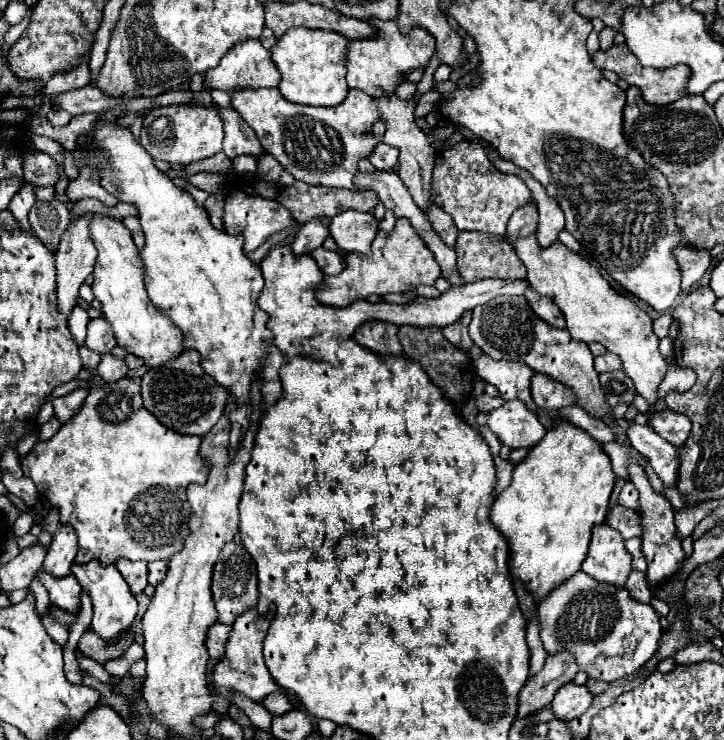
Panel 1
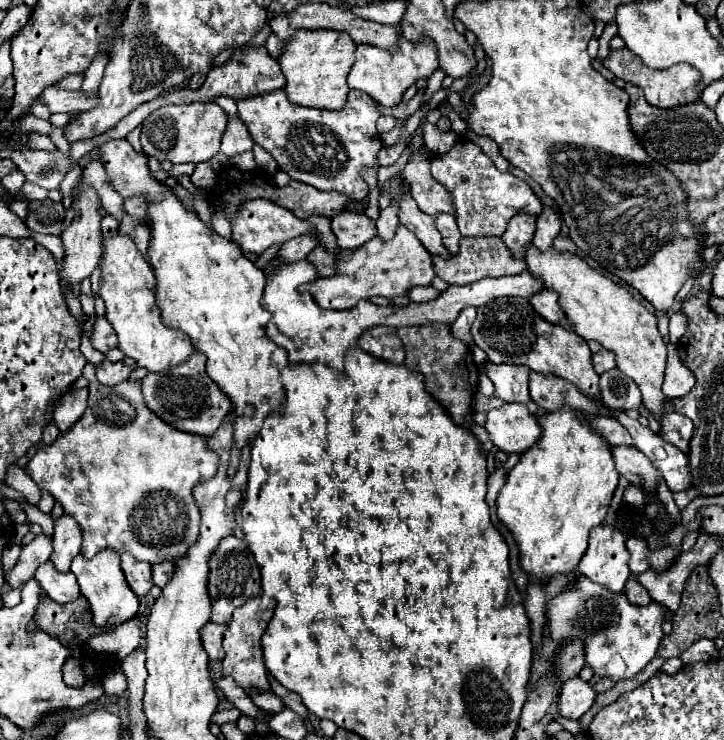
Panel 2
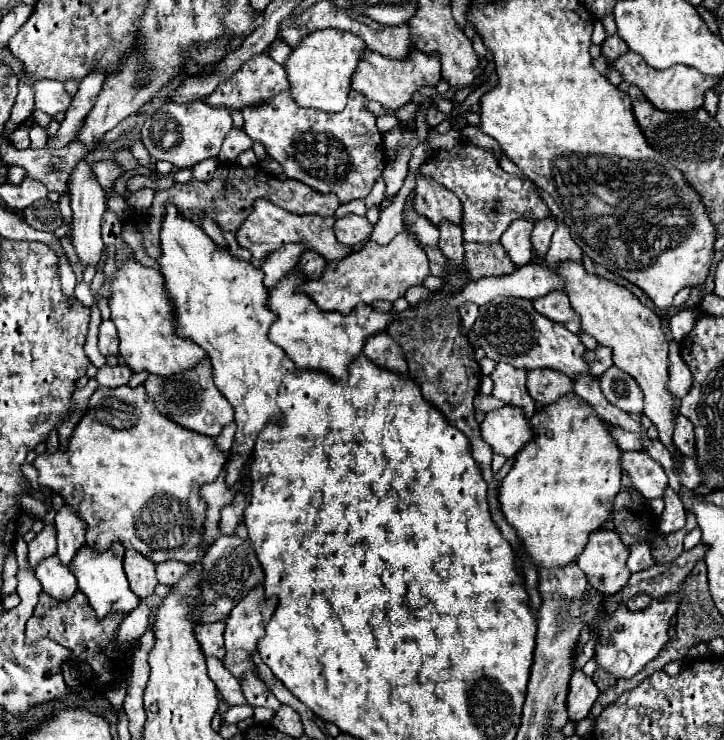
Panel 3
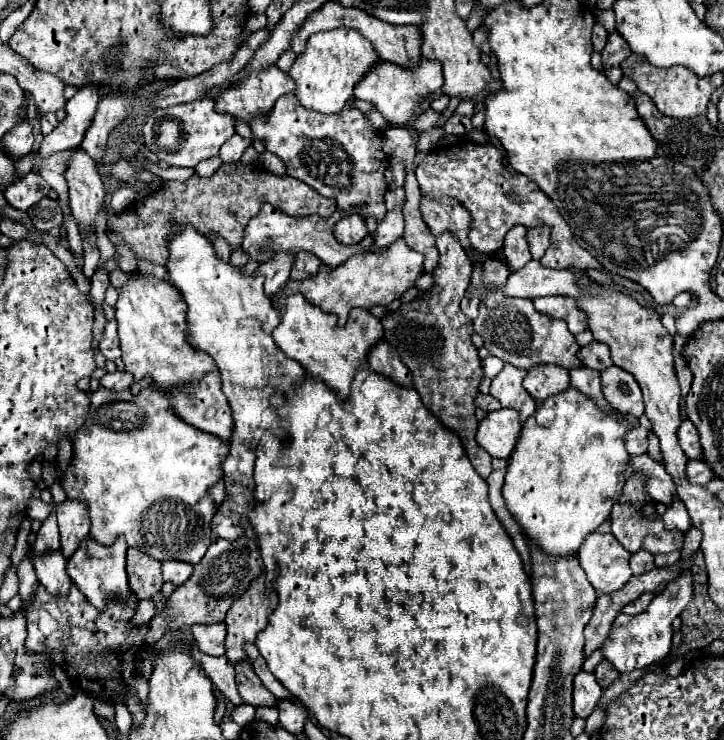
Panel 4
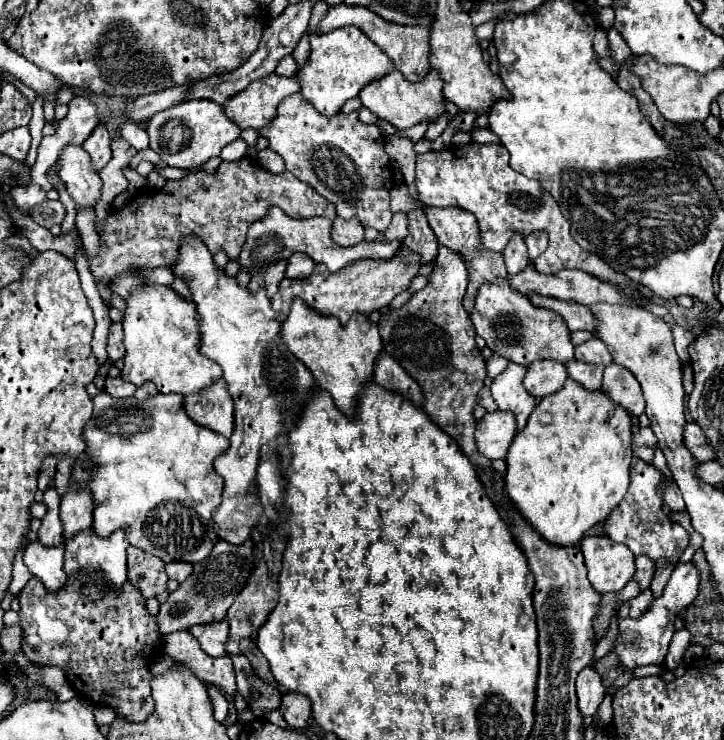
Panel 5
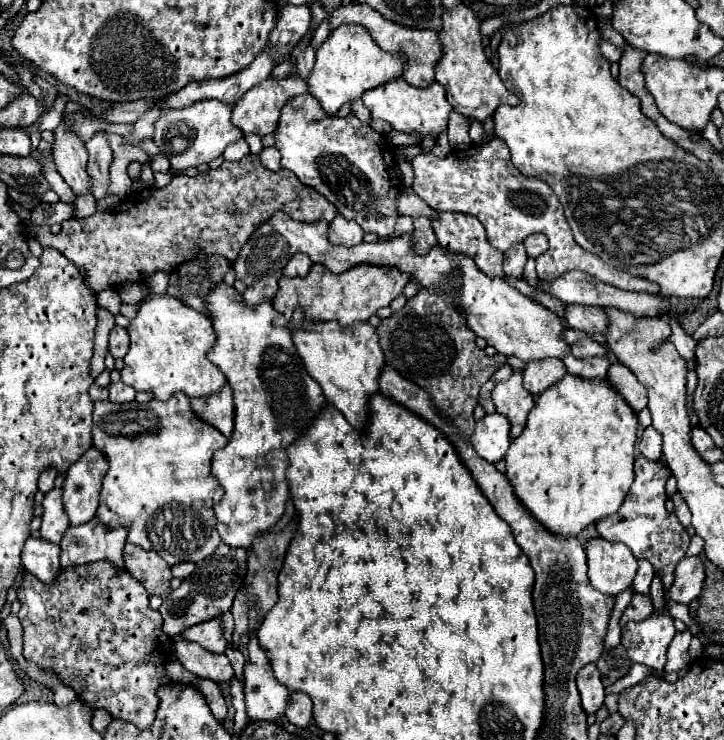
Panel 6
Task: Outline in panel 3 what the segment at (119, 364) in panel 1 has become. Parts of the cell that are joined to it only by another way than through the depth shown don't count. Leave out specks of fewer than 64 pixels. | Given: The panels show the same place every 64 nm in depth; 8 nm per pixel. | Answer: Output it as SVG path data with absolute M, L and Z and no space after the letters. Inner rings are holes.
M102 366L102 368L98 370L98 376L96 376L98 384L102 384L102 386L106 386L106 388L126 386L130 378L132 378L132 370L130 370L128 366L114 366L114 368Z

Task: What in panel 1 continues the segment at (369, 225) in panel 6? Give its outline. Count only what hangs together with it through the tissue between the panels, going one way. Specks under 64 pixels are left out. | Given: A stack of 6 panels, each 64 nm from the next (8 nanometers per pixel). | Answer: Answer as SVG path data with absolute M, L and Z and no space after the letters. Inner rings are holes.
M278 88L240 90L232 94L232 108L256 132L262 148L296 180L312 186L364 190L354 184L354 176L358 172L358 160L370 158L378 146L378 140L372 134L372 124L380 118L380 112L372 96L360 90L350 90L340 106L316 108L284 100Z

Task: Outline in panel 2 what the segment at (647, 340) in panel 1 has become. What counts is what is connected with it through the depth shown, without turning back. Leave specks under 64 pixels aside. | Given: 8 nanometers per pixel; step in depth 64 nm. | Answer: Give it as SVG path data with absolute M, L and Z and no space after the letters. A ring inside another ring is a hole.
M530 244L526 252L526 264L532 268L532 272L536 272L536 276L544 276L548 290L560 294L560 306L564 308L574 332L584 340L600 342L606 350L612 350L616 354L616 368L638 384L644 396L644 408L660 422L666 402L666 396L662 392L666 344L656 326L658 316L646 310L624 286L614 284L610 278L592 270L582 258L570 252L556 252L554 248L540 252Z

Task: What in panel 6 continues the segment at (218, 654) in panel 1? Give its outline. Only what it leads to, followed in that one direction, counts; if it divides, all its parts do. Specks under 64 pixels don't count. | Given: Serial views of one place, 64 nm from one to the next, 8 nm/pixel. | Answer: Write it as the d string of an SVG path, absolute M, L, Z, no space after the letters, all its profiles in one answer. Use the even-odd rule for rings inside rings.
M214 618L214 620L206 620L206 622L200 622L192 628L188 628L184 634L182 634L184 640L188 642L196 642L200 644L202 648L214 652L214 654L222 654L228 646L224 634L222 634L222 622L220 618Z

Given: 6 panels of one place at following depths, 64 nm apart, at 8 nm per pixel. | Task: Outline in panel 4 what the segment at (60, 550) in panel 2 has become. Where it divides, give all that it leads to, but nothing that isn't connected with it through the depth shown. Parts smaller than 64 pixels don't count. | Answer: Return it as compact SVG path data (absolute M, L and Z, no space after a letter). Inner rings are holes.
M64 500L56 506L58 526L60 526L60 548L68 558L70 552L84 540L90 532L90 518L88 508L82 500Z

